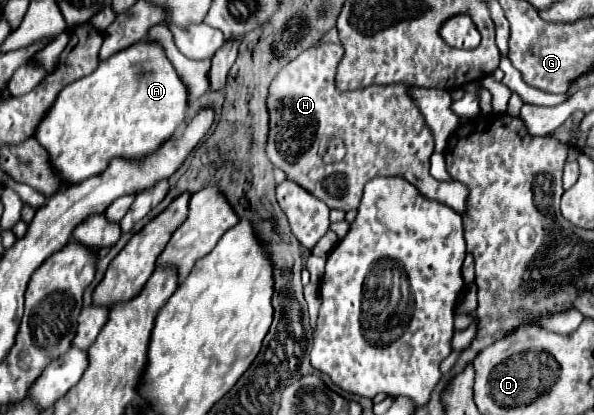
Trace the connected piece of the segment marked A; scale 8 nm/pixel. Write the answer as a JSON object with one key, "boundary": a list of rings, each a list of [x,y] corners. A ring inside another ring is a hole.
{"boundary":[[[140,41],[120,53],[114,53],[110,59],[100,61],[98,69],[92,75],[66,85],[58,93],[54,105],[40,119],[34,137],[48,151],[50,165],[58,173],[62,187],[70,187],[82,183],[92,175],[104,173],[114,157],[140,161],[156,153],[166,143],[166,139],[170,139],[184,123],[186,101],[186,87],[172,63],[166,59],[164,49],[158,43]]]}

